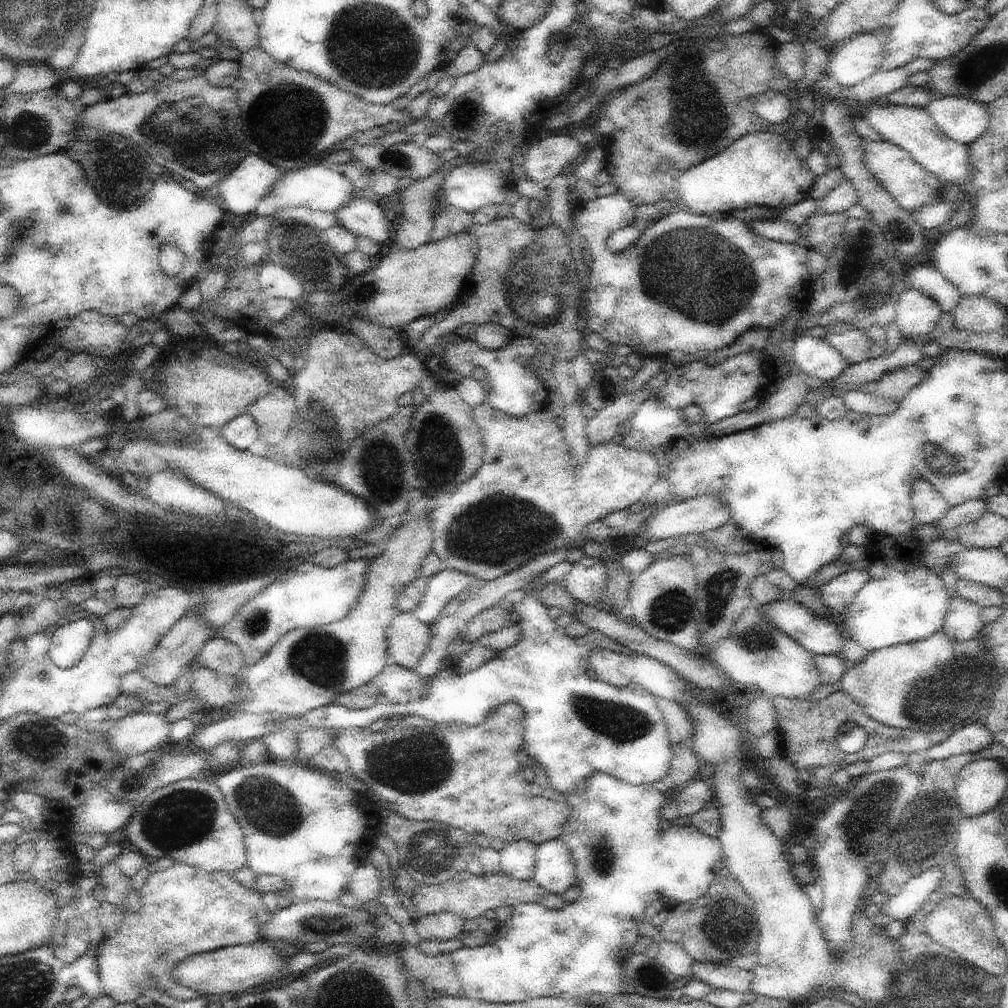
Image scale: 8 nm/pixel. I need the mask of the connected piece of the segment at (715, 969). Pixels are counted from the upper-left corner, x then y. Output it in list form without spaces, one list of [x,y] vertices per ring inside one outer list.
[[[694,961],[691,976],[702,980],[711,988],[740,991],[746,993],[750,990],[753,981],[752,971],[736,967],[730,963],[711,963],[710,961]]]

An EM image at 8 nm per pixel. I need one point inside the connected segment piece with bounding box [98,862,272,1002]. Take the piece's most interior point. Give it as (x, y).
(185, 910)

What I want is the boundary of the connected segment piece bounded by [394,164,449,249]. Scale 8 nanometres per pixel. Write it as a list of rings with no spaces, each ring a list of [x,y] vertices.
[[[448,164],[442,165],[432,176],[415,180],[397,195],[403,205],[404,215],[394,240],[402,248],[415,249],[430,242],[438,212],[434,204],[448,175]]]

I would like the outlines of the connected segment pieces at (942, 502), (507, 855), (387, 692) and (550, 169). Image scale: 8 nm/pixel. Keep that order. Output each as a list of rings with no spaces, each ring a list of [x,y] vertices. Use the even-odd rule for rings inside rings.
[[[926,479],[913,484],[912,504],[917,524],[936,525],[952,508],[951,504]]]
[[[527,840],[510,841],[501,852],[501,872],[515,879],[535,878],[538,845]]]
[[[389,661],[385,669],[372,681],[379,684],[383,700],[414,703],[427,696],[431,680],[430,677],[420,676],[416,670]]]
[[[552,134],[534,143],[525,152],[523,165],[527,177],[546,188],[547,183],[562,175],[564,169],[582,152],[582,145],[566,134]]]

